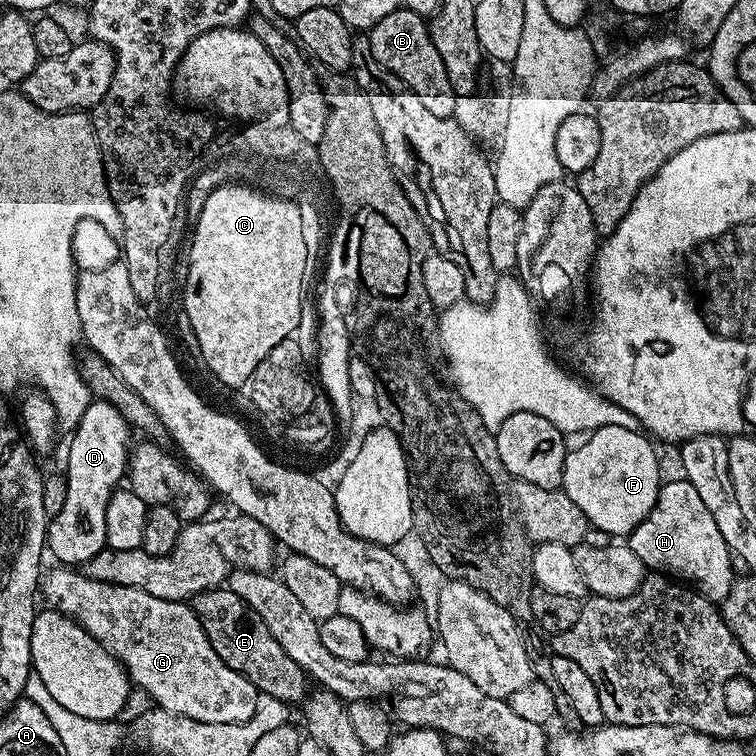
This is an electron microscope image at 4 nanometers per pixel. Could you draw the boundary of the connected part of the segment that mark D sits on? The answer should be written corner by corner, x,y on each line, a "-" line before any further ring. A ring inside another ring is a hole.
93,399
71,433
66,469
66,502
57,516
50,520
46,537
47,551
51,555
53,552
61,565
75,565
75,560
87,562
105,551
108,542
106,510
113,492
126,476
130,451
128,432
130,425
114,405

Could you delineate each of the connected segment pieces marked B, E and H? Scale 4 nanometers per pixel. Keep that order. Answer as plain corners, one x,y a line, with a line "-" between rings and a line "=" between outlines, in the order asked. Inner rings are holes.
401,6
386,14
382,22
367,29
366,35
370,42
370,55
379,64
386,66
386,70
394,73
410,91
418,94
426,110
438,114
438,118
452,118
457,96
450,86
446,66
442,66
442,54
438,54
438,46
434,46
432,30
425,17
=
221,586
199,592
198,595
192,597
190,607
193,614
200,620
206,638
210,638
210,646
214,646
218,658
222,658
222,662
226,662
230,670
238,670
242,673
256,687
257,693
278,698
283,704
289,706
295,706
296,703
299,705
305,699
309,691
309,677
298,666
298,662
294,662
294,658
287,656
282,646
278,646
274,634
266,630
266,622
262,622
262,618
258,618
258,614
252,611
242,598
238,598
238,594
234,594
231,588
=
677,478
661,483
653,509
626,537
626,543
643,562
645,569
667,574
691,586
713,602
723,602
734,579
734,557
722,530
714,523
714,514
706,510
706,502
689,480

